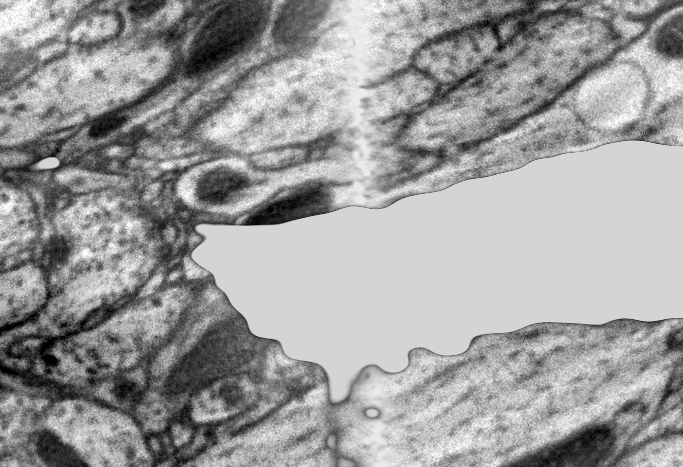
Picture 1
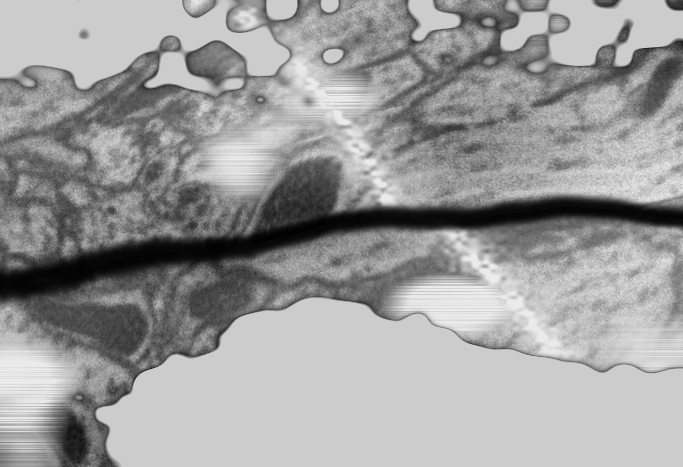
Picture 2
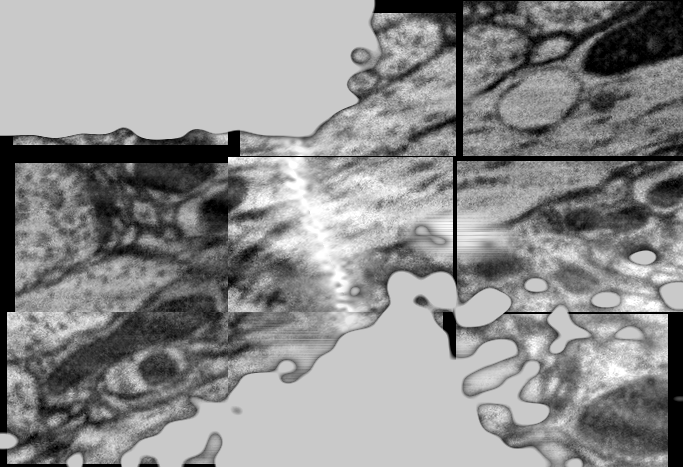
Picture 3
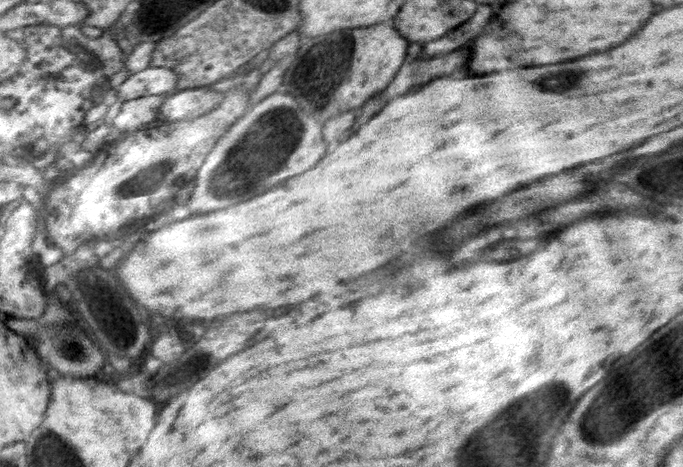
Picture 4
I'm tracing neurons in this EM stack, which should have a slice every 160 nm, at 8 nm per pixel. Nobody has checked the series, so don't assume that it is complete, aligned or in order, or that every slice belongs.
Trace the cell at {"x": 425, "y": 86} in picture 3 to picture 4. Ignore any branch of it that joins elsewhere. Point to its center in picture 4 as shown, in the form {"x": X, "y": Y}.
{"x": 571, "y": 18}

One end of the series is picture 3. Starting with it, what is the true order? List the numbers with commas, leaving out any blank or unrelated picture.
3, 1, 2, 4

